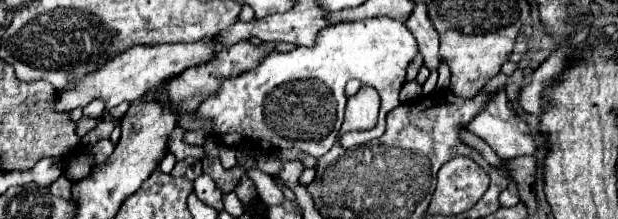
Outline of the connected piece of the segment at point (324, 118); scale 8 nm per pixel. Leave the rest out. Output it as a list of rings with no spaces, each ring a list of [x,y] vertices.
[[[377,16],[367,20],[355,20],[355,22],[339,22],[331,24],[329,28],[319,32],[317,44],[313,48],[297,46],[293,52],[271,52],[255,70],[245,72],[237,78],[229,78],[221,84],[221,90],[217,96],[207,98],[199,110],[197,118],[211,118],[215,122],[215,134],[221,138],[227,146],[249,144],[267,148],[299,148],[309,156],[321,158],[325,152],[331,150],[335,144],[337,132],[341,128],[341,118],[345,110],[345,84],[353,78],[361,80],[361,84],[371,86],[381,96],[381,110],[379,110],[379,124],[373,130],[365,132],[363,142],[377,140],[385,132],[385,116],[389,110],[397,108],[399,102],[399,90],[405,82],[405,68],[407,64],[419,54],[419,46],[411,30],[401,20],[391,20],[389,16]]]

